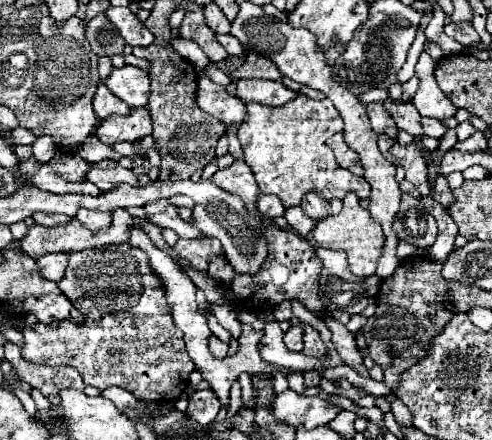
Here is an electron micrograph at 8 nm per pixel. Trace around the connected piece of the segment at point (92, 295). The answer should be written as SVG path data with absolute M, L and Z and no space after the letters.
M130 243L68 253L66 275L58 287L84 315L84 323L76 325L74 321L58 321L54 325L24 325L22 359L52 367L72 365L78 369L86 385L98 387L100 391L116 385L130 391L134 397L144 397L148 401L176 401L186 391L194 363L186 353L186 345L182 345L182 331L174 325L170 309L166 309L166 297L162 297L162 281L150 273L150 261L146 261L146 253L134 249Z

